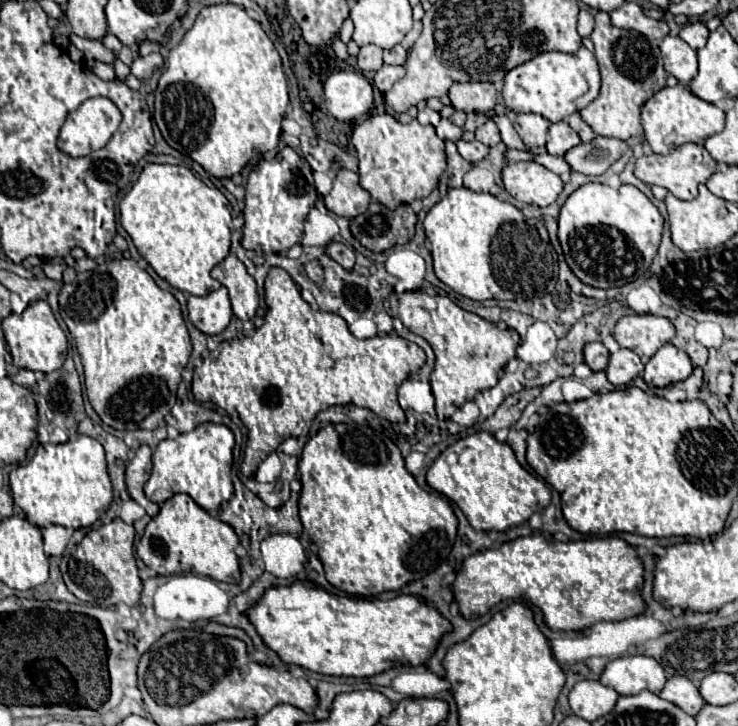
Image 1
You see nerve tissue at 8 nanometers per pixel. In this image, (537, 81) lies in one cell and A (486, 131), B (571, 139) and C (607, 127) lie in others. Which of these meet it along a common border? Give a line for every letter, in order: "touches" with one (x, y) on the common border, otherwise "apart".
A: apart
B: touches (559, 121)
C: touches (600, 81)

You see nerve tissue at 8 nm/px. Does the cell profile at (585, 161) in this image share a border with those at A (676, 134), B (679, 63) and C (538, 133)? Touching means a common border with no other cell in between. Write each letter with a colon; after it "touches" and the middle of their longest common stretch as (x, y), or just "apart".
A: apart
B: apart
C: apart

